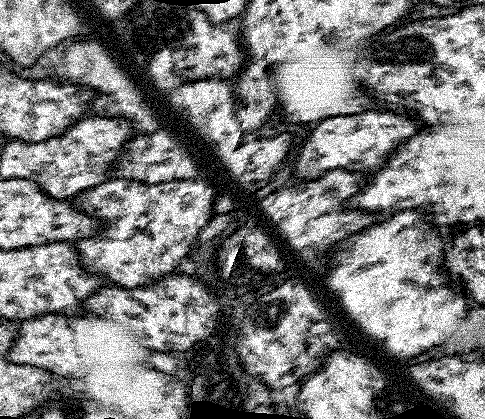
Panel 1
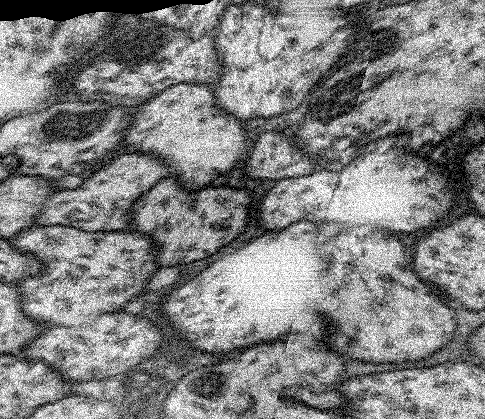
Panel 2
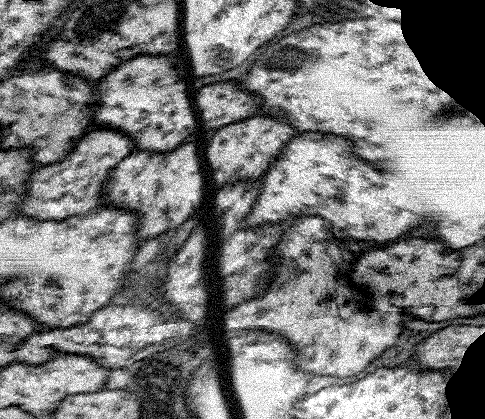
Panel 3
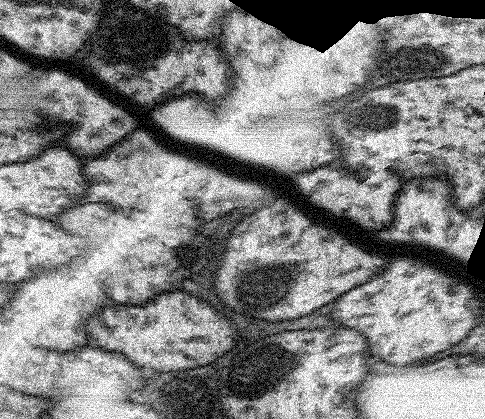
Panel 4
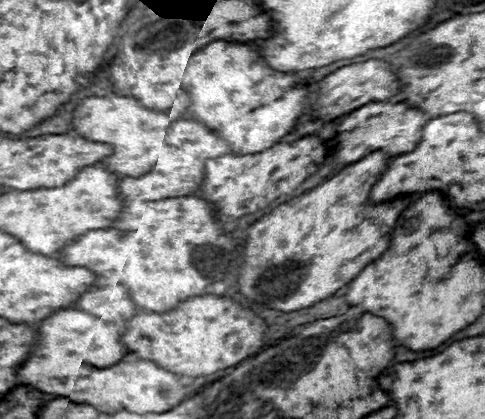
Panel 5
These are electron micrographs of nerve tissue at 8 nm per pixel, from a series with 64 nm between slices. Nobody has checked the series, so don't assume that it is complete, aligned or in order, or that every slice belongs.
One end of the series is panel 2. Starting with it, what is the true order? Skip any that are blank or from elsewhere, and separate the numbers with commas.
2, 1, 3, 4, 5

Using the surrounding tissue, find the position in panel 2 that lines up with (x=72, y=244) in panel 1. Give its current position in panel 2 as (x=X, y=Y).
(x=28, y=287)

